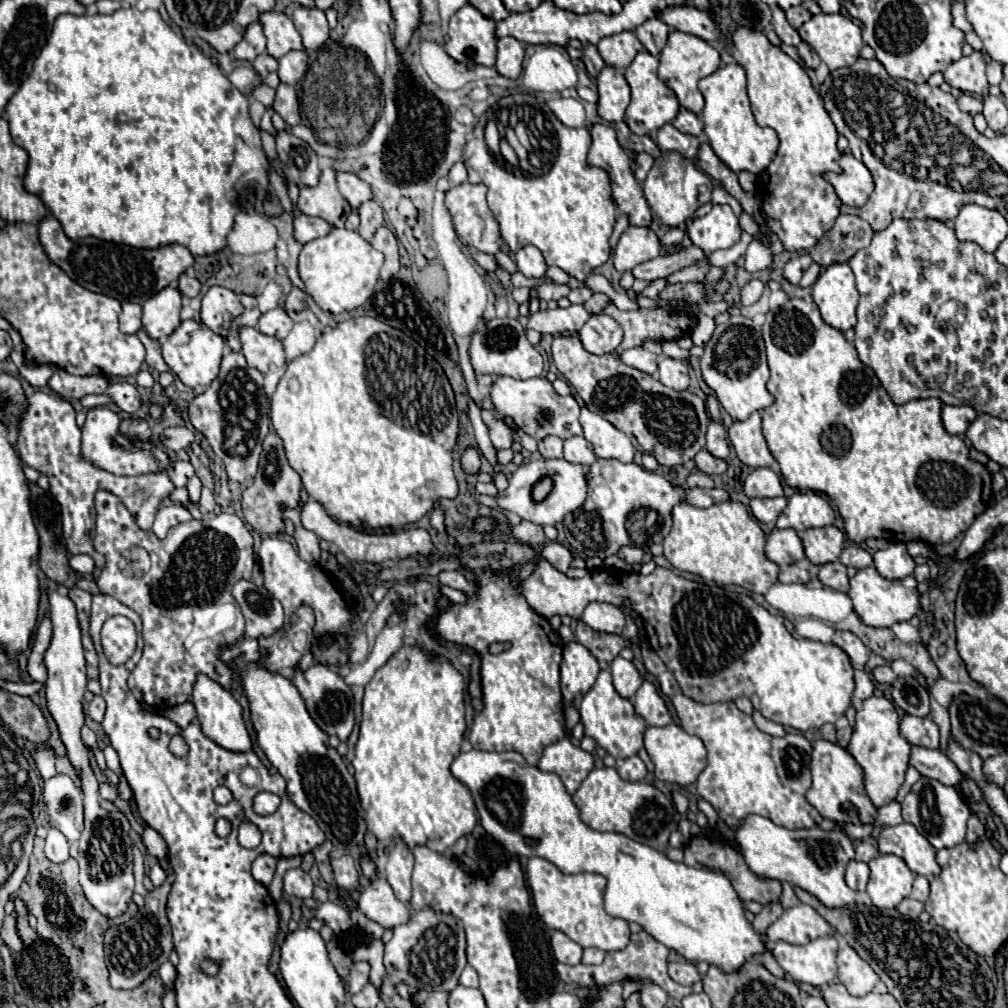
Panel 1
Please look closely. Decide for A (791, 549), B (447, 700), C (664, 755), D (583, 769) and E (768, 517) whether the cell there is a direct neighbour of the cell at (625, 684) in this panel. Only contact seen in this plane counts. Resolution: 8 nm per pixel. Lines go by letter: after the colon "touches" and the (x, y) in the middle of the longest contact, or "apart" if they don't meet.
A: apart
B: apart
C: apart
D: apart
E: apart

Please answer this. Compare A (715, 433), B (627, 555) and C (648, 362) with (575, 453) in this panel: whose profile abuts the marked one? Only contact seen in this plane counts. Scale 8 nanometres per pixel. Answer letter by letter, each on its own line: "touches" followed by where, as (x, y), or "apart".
A: apart
B: apart
C: apart

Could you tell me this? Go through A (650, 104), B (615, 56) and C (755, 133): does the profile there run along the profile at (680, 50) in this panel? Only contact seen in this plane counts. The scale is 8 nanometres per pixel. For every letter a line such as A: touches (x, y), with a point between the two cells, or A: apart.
A: touches (666, 84)
B: apart
C: touches (701, 91)

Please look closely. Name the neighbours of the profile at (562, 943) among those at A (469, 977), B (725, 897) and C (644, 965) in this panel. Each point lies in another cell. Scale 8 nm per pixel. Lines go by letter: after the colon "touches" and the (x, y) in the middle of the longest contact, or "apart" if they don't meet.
A: apart
B: apart
C: touches (568, 964)

